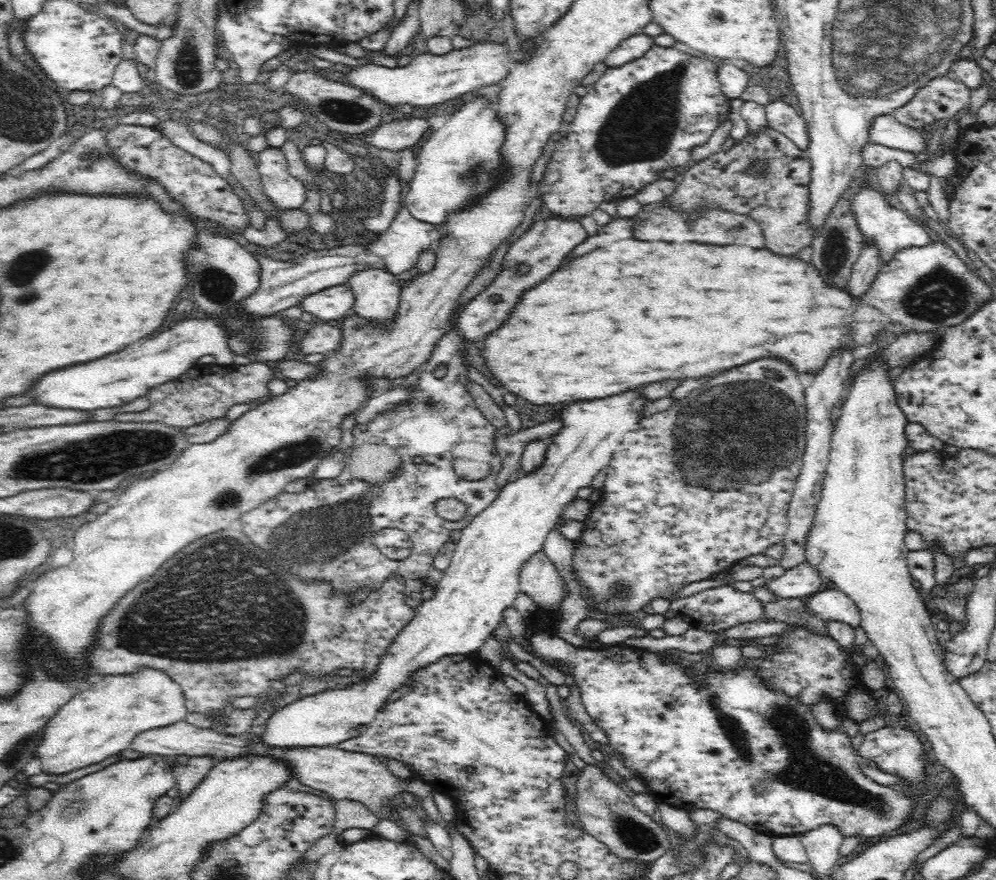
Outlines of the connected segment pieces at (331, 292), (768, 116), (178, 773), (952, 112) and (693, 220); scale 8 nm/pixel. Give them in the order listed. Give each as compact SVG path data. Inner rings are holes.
M346 284L332 285L305 294L297 306L300 311L313 314L322 321L338 322L352 312L353 294Z
M771 100L764 104L763 118L768 126L785 134L796 146L807 147L806 123L792 106L782 100Z
M209 756L184 757L183 765L174 772L174 787L178 790L178 800L182 800L190 791L198 786L199 780L206 774L206 771L215 763L216 759Z
M938 75L920 85L906 101L906 104L900 106L900 108L894 108L891 114L902 124L924 131L925 128L928 128L930 124L937 120L944 118L957 120L963 109L966 109L970 104L970 92L968 85L958 77L950 78L947 75Z
M666 196L660 202L648 202L640 204L639 209L630 217L630 232L633 238L646 238L646 240L664 240L664 242L697 242L700 245L726 246L726 244L740 244L740 246L750 246L750 248L764 248L763 234L759 228L758 221L746 214L738 211L730 211L720 207L716 202L716 207L698 207L693 211L686 211L680 205L672 203L672 197Z

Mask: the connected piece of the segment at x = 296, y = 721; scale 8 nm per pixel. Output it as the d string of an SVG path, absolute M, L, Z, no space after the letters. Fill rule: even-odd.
M642 388L624 390L620 394L612 394L606 398L562 403L556 414L559 427L549 436L550 442L539 465L531 471L519 470L513 479L505 482L502 488L497 490L497 495L460 529L458 536L460 539L454 541L449 565L441 571L434 596L430 600L422 600L422 604L416 608L414 616L404 625L395 642L388 646L388 650L377 666L377 674L344 689L328 689L318 694L303 696L287 706L284 705L265 720L260 737L270 745L282 745L282 747L337 746L340 741L349 740L350 737L358 734L362 725L369 725L377 712L390 702L390 694L403 687L412 671L433 663L440 655L476 652L484 644L485 638L500 626L502 611L512 607L514 598L520 594L520 584L517 581L520 567L533 552L544 549L545 536L557 524L565 506L577 498L577 492L581 488L591 486L595 477L606 470L612 454L628 439L626 432L630 430L630 426L638 424L642 416L640 410L634 408L644 408L644 404L646 404L646 396Z

